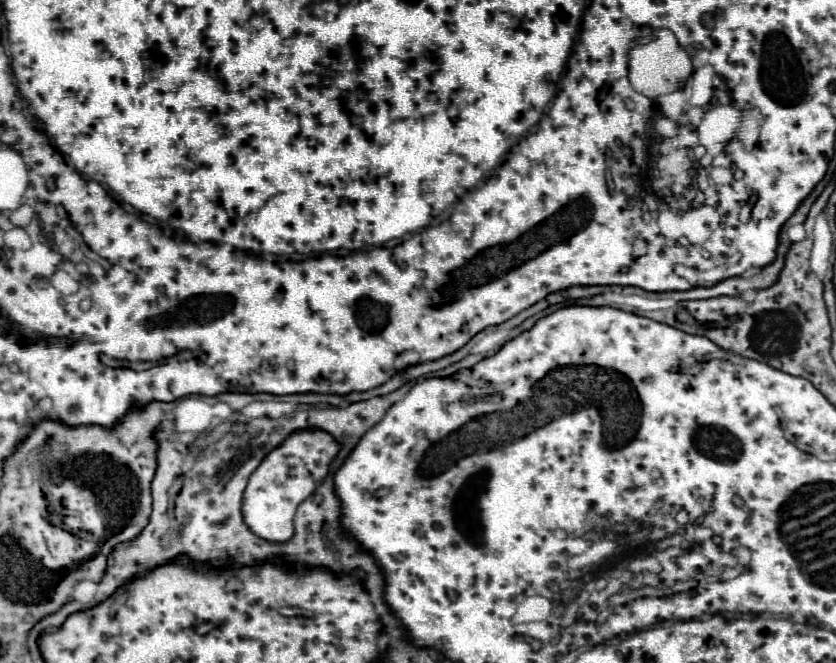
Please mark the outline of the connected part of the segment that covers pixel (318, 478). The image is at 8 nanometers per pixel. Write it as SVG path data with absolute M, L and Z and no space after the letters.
M302 428L298 432L292 432L262 460L262 464L248 480L242 510L250 530L270 542L288 540L294 534L293 515L298 504L312 496L314 488L322 484L336 456L338 440L334 440L334 436L330 436L328 432L322 432L322 428Z

